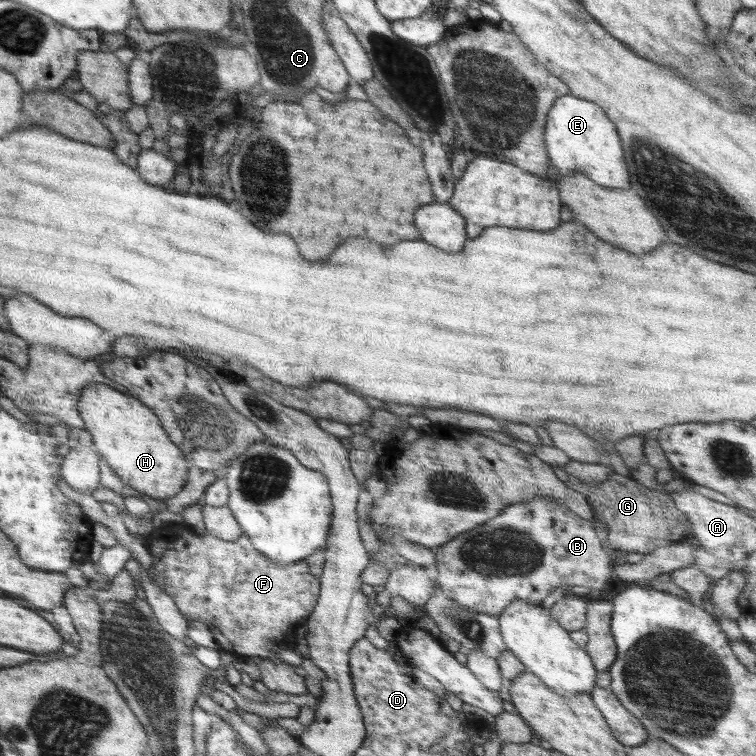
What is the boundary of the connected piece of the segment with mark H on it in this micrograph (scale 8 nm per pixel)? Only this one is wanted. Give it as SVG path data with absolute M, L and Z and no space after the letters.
M92 384L92 386L84 387L84 390L80 392L77 407L79 415L84 420L84 429L92 435L97 452L104 456L104 460L107 460L110 468L124 484L158 500L166 500L176 496L186 484L190 463L184 458L183 452L168 439L168 434L160 425L159 418L148 406L132 396L114 390L114 388L102 384Z

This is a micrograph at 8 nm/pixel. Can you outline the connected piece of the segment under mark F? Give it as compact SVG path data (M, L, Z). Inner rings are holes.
M181 526L178 530L168 530L168 528L154 530L149 551L153 568L150 580L153 582L154 575L163 578L163 582L158 586L171 595L186 620L188 617L190 620L202 622L224 651L262 657L263 663L259 665L262 684L271 691L296 695L308 693L304 678L297 675L277 653L280 649L289 650L294 647L291 641L297 636L295 628L298 622L305 621L319 599L321 582L317 576L310 574L306 561L290 564L275 563L253 547L248 535L243 534L234 541L228 541L207 533L196 535L188 528L183 530Z

